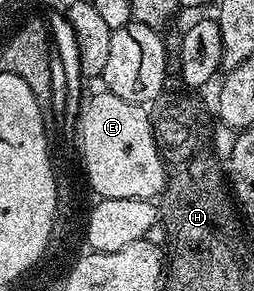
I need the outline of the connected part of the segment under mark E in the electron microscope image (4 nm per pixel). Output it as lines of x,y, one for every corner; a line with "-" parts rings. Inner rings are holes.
99,90
99,95
91,94
90,106
86,107
82,118
83,148
86,150
87,167
93,182
89,190
95,196
106,192
106,199
148,199
157,200
166,189
166,165
158,153
154,140
154,130
150,124
150,111
141,103
124,101
108,90

